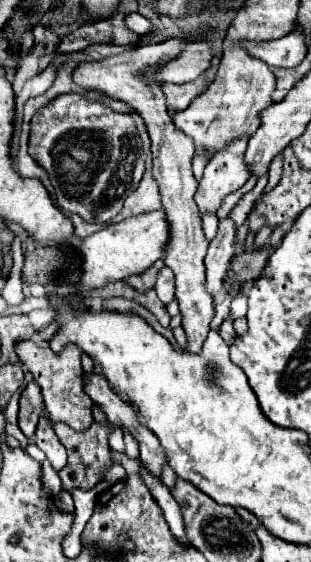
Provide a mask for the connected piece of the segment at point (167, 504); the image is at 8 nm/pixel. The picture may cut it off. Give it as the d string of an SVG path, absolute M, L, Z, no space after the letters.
M141 467L141 477L145 479L145 485L149 487L151 495L157 499L159 507L163 509L165 521L169 523L169 531L171 531L183 545L191 545L191 543L187 541L187 535L185 535L185 523L183 523L183 517L181 517L179 503L173 499L171 491L165 487L165 483L153 483L153 479L149 479L149 475L145 475L145 469L143 469L143 467Z

